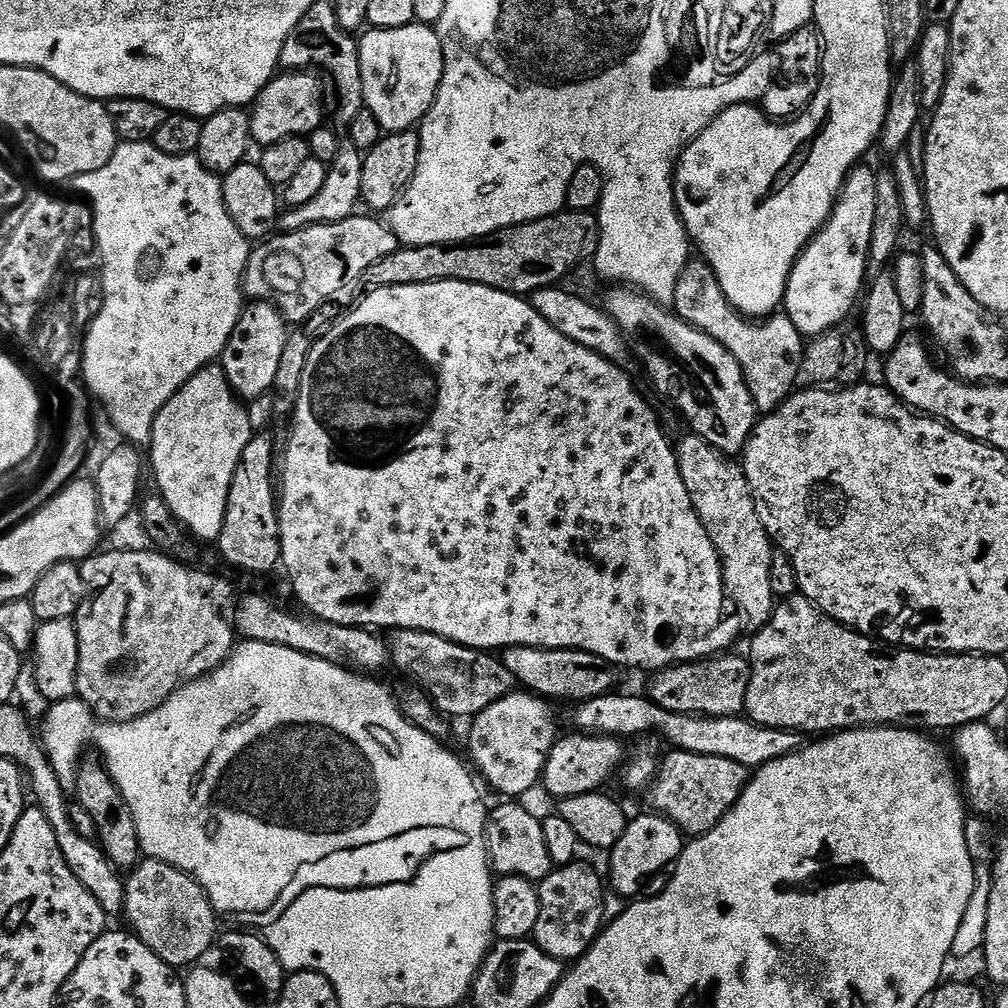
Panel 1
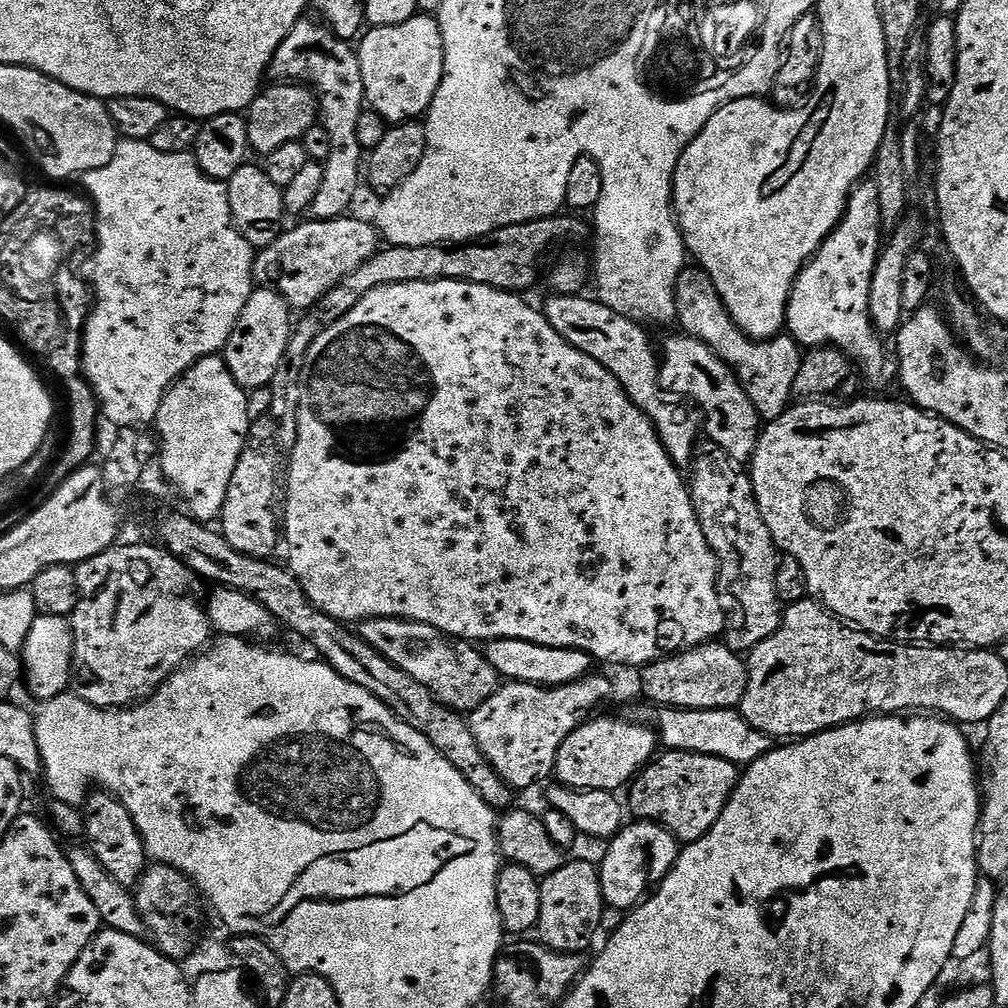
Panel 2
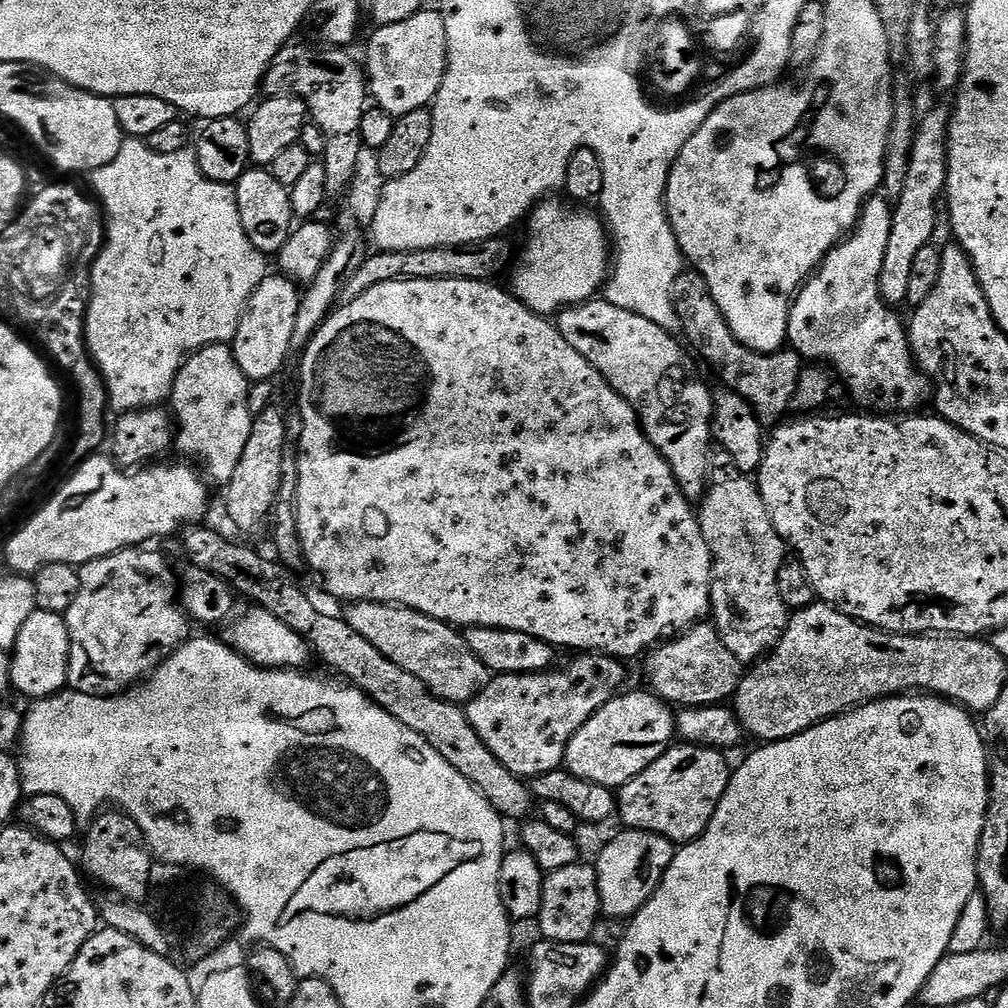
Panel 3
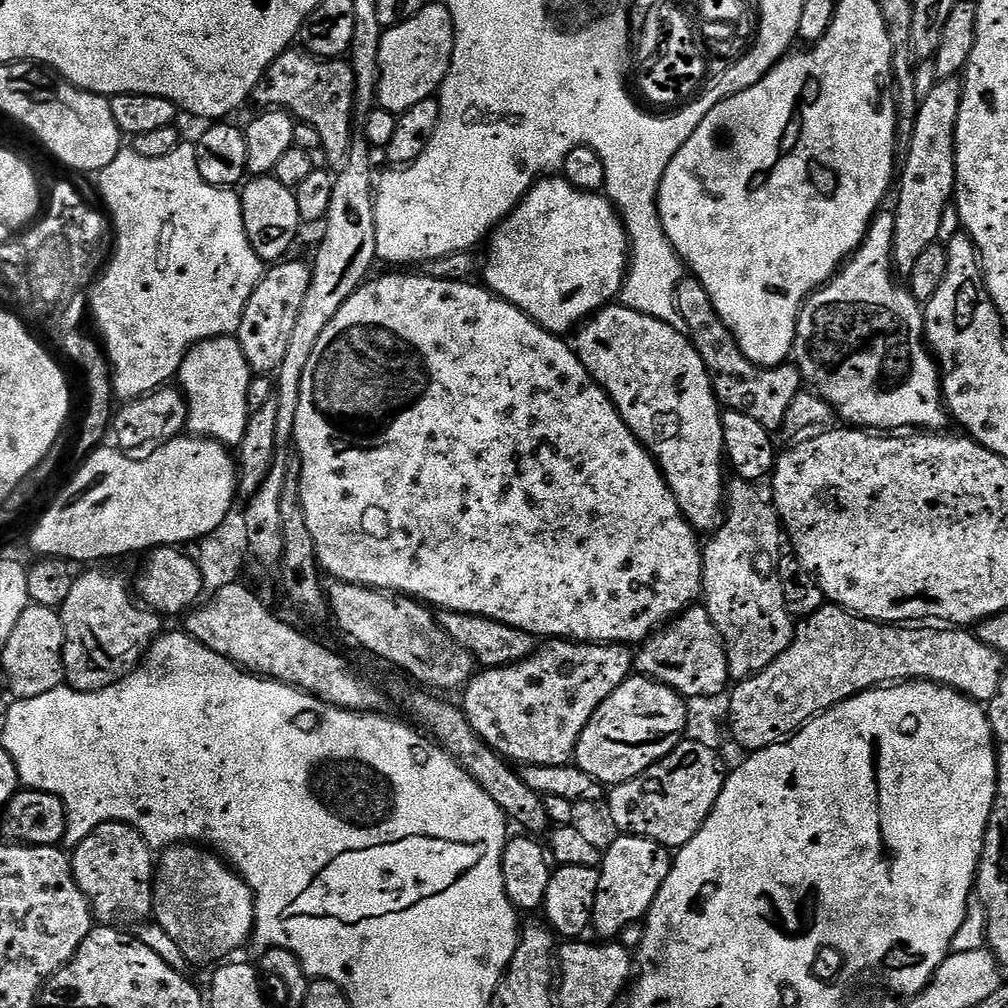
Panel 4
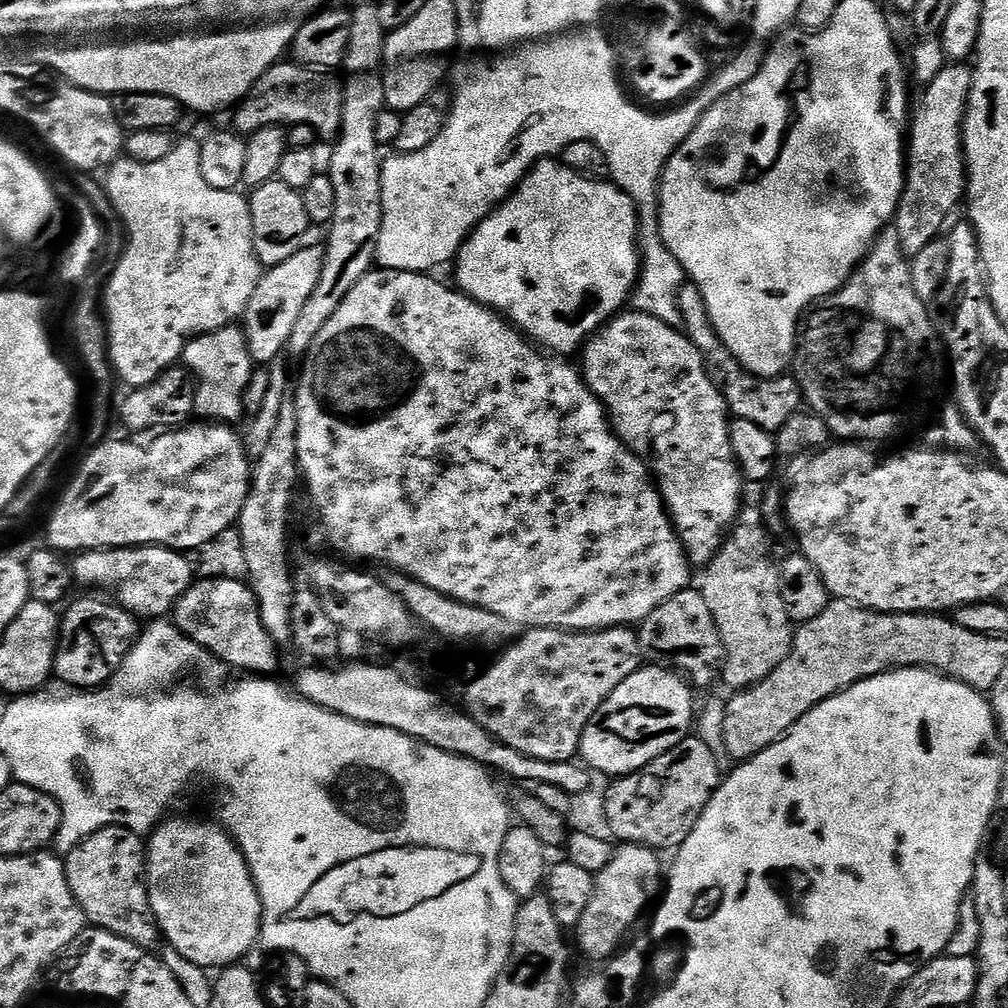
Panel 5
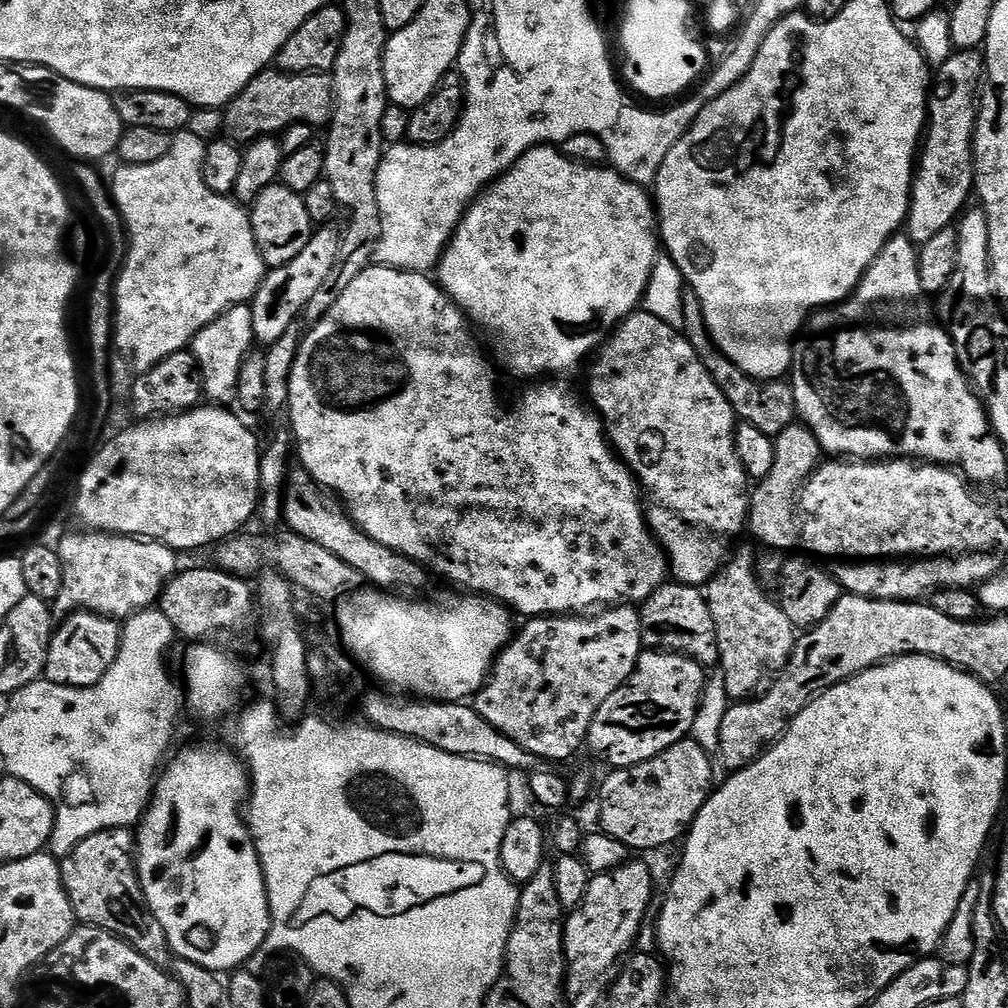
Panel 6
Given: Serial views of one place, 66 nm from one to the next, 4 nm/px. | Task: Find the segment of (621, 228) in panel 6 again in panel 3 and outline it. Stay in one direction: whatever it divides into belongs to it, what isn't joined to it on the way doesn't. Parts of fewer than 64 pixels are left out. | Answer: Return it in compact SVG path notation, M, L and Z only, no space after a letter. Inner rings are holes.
M552 202L537 203L527 217L528 237L524 240L524 249L521 252L519 249L518 259L511 269L510 291L532 312L545 318L552 318L573 304L584 304L587 300L593 299L603 289L610 275L610 236L599 215L591 216L588 210L577 210L567 203L564 203L565 205L548 203Z

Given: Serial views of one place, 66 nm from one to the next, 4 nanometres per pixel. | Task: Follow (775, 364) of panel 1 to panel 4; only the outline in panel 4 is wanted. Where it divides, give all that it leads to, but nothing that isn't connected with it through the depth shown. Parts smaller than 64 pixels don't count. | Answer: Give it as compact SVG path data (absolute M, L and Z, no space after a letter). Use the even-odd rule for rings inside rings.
M688 274L678 282L676 313L682 322L686 322L686 335L698 350L698 354L706 366L712 388L721 405L733 412L746 414L746 418L754 418L754 422L760 423L767 432L775 433L777 430L783 429L786 410L790 410L790 402L794 402L794 398L802 391L800 372L795 363L785 362L779 364L777 368L763 368L750 362L750 358L746 358L746 354L742 354L742 350L736 345L731 330L724 325L722 318L714 310L714 302L710 302L710 294L706 294L706 286L702 286L702 282L698 282L696 276Z

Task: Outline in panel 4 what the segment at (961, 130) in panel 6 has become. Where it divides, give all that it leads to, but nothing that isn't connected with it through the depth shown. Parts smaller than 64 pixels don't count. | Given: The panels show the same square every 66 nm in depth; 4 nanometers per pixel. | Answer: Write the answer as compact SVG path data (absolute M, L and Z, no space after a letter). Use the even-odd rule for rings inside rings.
M937 79L934 88L928 90L916 109L914 134L910 138L910 150L898 172L900 193L894 205L896 225L892 266L897 277L909 276L926 246L941 239L944 211L947 208L949 211L956 195L956 123L963 93L959 79Z

